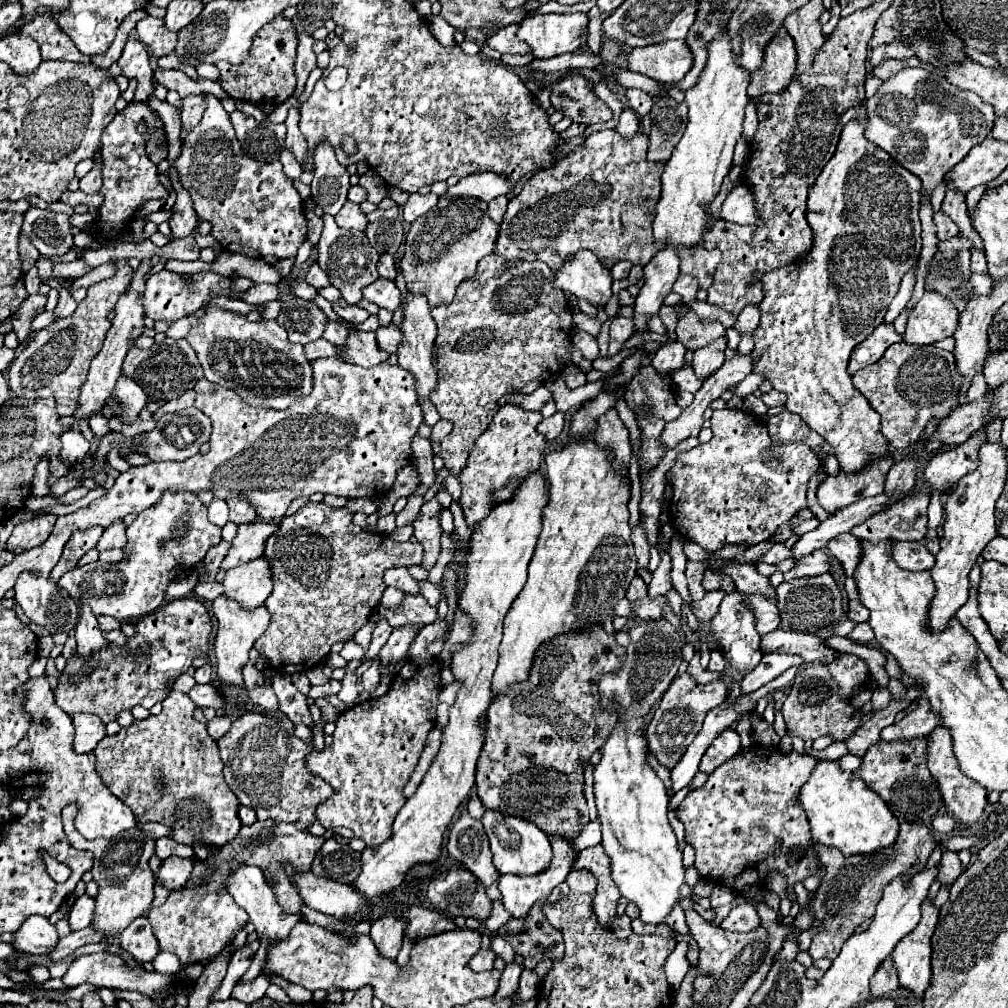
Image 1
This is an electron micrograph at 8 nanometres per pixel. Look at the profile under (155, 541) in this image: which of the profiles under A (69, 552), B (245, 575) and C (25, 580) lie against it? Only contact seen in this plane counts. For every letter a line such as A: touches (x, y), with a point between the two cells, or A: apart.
A: touches (66, 572)
B: apart
C: touches (67, 593)

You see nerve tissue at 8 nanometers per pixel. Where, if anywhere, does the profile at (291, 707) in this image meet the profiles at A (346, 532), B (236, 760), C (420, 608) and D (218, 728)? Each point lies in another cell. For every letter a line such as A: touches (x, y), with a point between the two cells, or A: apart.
A: touches (282, 674)
B: touches (291, 720)
C: apart
D: apart

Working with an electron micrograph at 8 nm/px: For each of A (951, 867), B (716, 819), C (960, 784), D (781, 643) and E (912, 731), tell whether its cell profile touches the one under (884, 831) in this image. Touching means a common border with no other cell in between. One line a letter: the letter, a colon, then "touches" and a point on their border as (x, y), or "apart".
A: apart
B: touches (802, 805)
C: apart
D: apart
E: apart

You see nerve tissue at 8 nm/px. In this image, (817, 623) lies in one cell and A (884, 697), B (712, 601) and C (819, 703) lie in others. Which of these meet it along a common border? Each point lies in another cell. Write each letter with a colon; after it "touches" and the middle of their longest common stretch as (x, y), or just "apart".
A: apart
B: apart
C: apart

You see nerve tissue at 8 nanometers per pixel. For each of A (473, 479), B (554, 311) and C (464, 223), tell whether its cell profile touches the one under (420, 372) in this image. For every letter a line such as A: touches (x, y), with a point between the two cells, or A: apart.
A: apart
B: touches (432, 391)
C: touches (423, 297)

